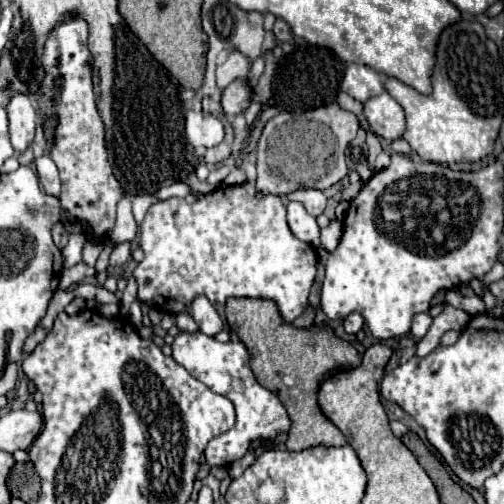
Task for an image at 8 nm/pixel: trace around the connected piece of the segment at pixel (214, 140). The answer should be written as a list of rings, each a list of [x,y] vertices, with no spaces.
[[[187,112],[185,114],[185,136],[195,148],[197,146],[211,148],[223,142],[223,124],[211,114]]]

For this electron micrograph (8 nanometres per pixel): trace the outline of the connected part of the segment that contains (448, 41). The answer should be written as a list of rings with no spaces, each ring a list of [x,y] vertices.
[[[461,20],[443,30],[433,70],[433,94],[423,96],[395,78],[385,80],[387,92],[403,106],[407,116],[405,140],[427,162],[463,164],[479,162],[493,152],[503,120],[499,52],[477,20]]]

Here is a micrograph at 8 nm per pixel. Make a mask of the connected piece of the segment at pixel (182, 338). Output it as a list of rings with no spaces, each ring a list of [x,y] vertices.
[[[179,332],[173,342],[173,358],[177,364],[181,364],[193,378],[209,386],[213,392],[227,396],[237,412],[237,422],[235,426],[225,432],[215,436],[207,448],[205,448],[205,460],[209,466],[229,466],[235,460],[243,458],[249,446],[257,440],[271,442],[275,440],[281,432],[289,432],[291,420],[281,404],[281,400],[267,388],[263,388],[251,368],[249,368],[249,352],[243,346],[243,342],[227,342],[221,344],[211,336],[205,336],[203,332]]]

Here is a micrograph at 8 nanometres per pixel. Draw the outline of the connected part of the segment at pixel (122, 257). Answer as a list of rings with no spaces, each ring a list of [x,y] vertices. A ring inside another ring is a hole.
[[[123,242],[119,244],[113,254],[111,254],[111,266],[121,266],[127,262],[127,258],[131,256],[131,242]]]

